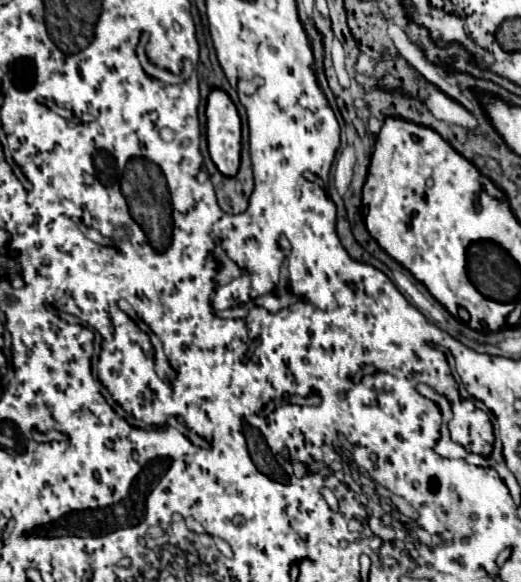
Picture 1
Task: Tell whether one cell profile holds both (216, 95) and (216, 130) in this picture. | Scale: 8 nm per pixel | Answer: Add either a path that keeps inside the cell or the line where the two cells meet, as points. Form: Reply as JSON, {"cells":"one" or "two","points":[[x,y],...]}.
{"cells":"one","points":[[215,113]]}

